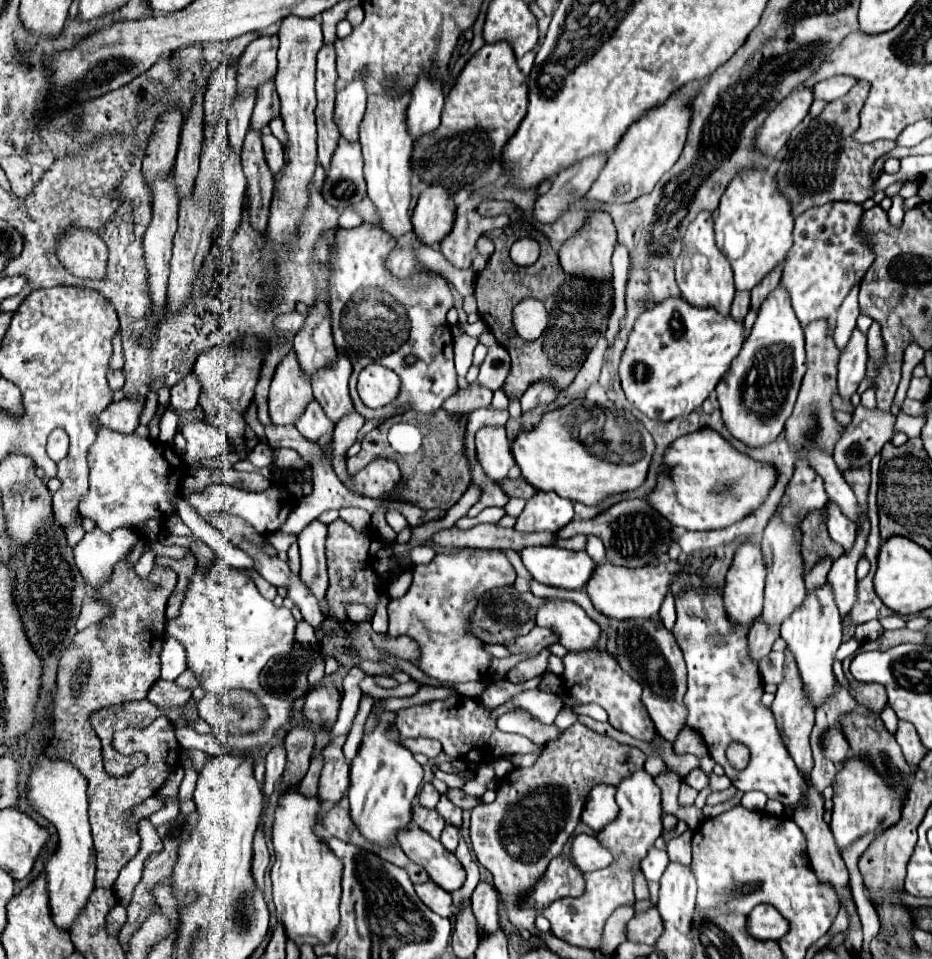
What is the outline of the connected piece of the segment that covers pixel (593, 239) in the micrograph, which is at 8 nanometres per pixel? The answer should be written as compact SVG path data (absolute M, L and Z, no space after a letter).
M593 211L587 215L585 223L561 245L559 263L567 273L585 275L585 277L597 279L597 281L611 281L611 273L613 273L611 255L613 255L615 243L617 243L617 233L615 233L611 215L605 211Z

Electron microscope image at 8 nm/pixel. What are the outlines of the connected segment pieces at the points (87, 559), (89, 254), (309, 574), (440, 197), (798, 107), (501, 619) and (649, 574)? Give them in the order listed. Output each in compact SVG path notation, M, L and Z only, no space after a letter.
M95 527L87 531L85 537L75 545L75 563L85 577L89 589L99 587L109 581L113 565L133 549L137 535L131 529L115 529L111 533Z
M69 227L57 241L57 259L79 279L105 279L107 245L93 229Z
M311 521L299 533L299 553L301 553L301 581L317 597L321 613L325 615L325 591L327 591L327 567L325 567L325 537L327 525L321 521Z
M427 187L417 201L411 223L413 231L425 245L441 243L455 221L455 203L449 191L441 187Z
M813 87L791 91L767 117L757 135L757 149L763 153L779 153L791 131L807 117L813 103Z
M495 587L479 597L477 607L473 609L467 627L469 627L471 635L479 637L483 643L507 645L517 635L527 635L535 627L535 613L541 603L543 603L543 599L539 599L531 593L521 593L515 587Z
M669 561L667 565L645 565L637 569L629 567L617 567L613 563L597 565L589 583L585 585L585 591L593 603L593 607L603 613L609 619L649 619L659 613L659 607L665 599L667 587L677 571L681 571L685 561Z

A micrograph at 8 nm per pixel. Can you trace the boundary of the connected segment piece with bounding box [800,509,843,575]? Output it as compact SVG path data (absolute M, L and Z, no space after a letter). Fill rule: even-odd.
M823 509L809 511L807 519L803 519L800 524L803 532L801 553L805 559L803 575L806 575L821 557L829 555L831 559L837 559L843 555L843 547L833 543L833 539L829 537L827 527L823 525L821 513L823 513Z

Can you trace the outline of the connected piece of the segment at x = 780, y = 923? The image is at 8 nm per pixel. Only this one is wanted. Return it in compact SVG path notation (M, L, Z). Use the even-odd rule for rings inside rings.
M757 905L747 917L747 933L759 941L779 941L789 931L787 919L769 905Z

